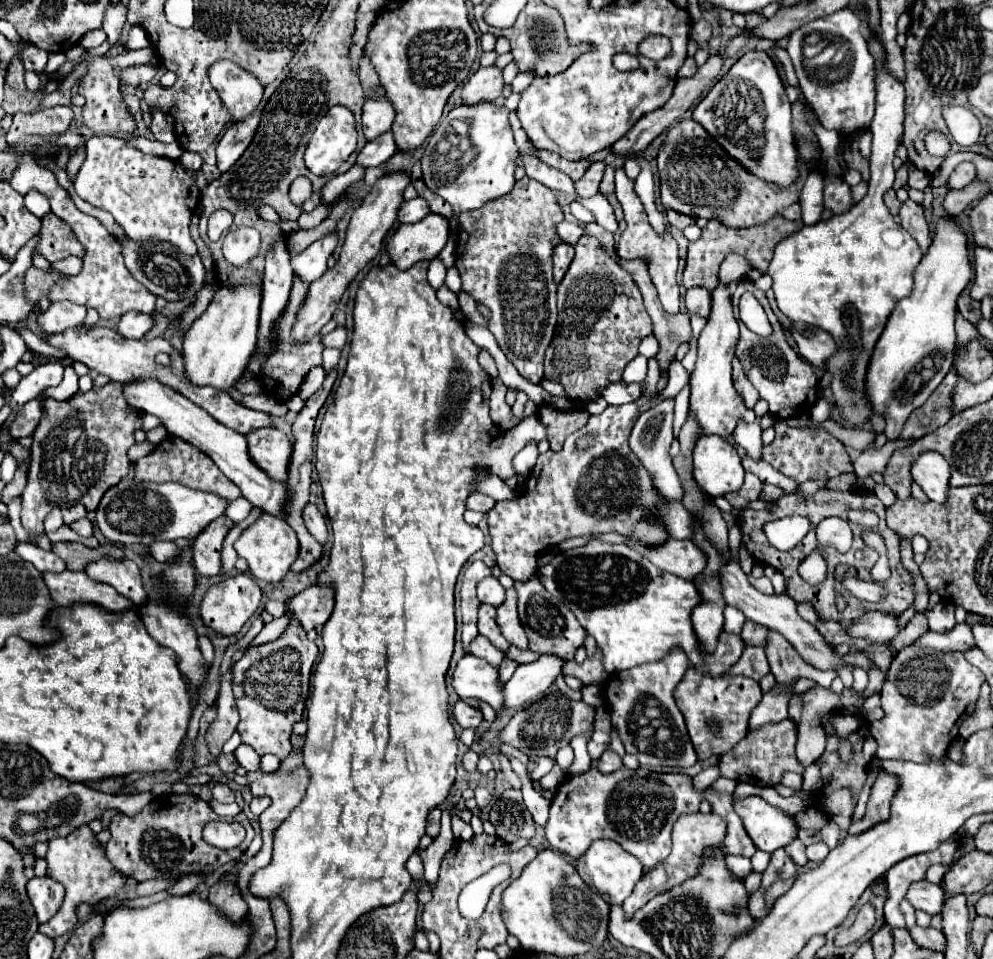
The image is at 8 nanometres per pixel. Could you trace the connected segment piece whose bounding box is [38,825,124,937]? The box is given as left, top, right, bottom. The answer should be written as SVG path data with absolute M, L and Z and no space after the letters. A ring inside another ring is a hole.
M88 825L74 829L66 837L56 837L48 841L48 853L44 859L48 863L48 877L60 881L66 887L66 897L64 897L60 911L48 923L40 925L38 929L40 933L48 937L60 937L78 925L76 907L80 903L98 903L100 899L110 899L122 889L120 885L124 885L122 873L112 867L112 863L106 857L104 845L96 841L96 835Z

